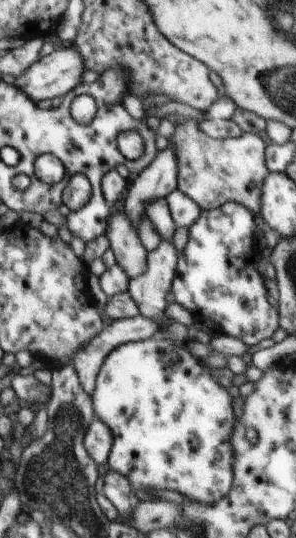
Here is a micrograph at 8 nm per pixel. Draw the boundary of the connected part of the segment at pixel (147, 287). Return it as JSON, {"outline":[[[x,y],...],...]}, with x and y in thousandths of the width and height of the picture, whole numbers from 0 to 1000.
{"outline":[[[544,444],[517,468],[493,472],[493,504],[470,513],[436,519],[432,545],[453,558],[470,584],[517,593],[534,604],[530,625],[561,626],[561,615],[578,597],[554,589],[554,572],[564,569],[561,545],[578,541],[598,491],[598,468],[581,448]]]}

